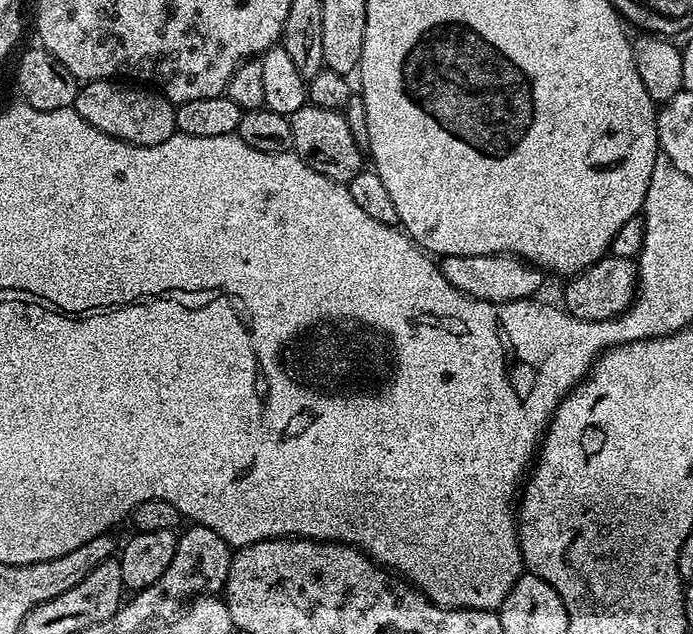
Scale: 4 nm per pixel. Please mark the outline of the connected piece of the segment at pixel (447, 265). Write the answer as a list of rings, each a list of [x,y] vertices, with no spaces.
[[[458,254],[445,256],[439,261],[440,272],[464,296],[469,296],[491,304],[505,304],[511,300],[527,300],[537,295],[536,291],[544,284],[545,273],[535,264],[521,260],[519,256],[501,254],[487,256],[486,254]]]

